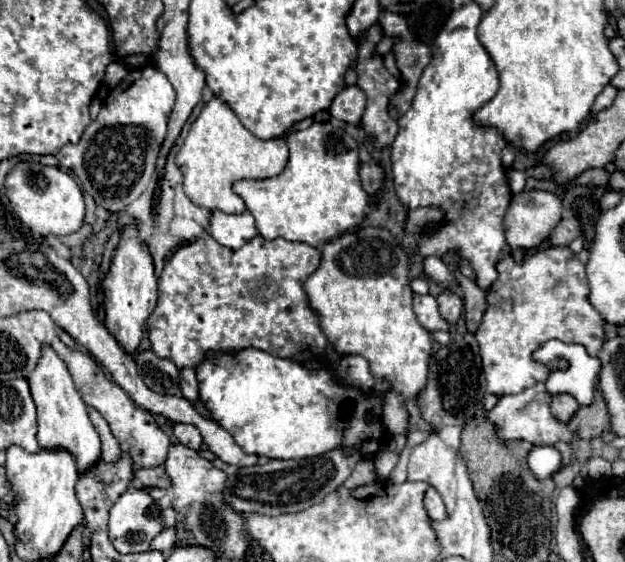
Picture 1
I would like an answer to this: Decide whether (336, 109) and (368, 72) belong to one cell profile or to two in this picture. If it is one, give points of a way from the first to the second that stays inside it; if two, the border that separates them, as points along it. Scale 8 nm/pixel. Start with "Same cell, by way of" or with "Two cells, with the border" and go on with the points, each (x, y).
Two cells, with the border (357, 84), (357, 86), (360, 86), (363, 89), (363, 92), (366, 96), (365, 111), (363, 117), (361, 118), (360, 125)

